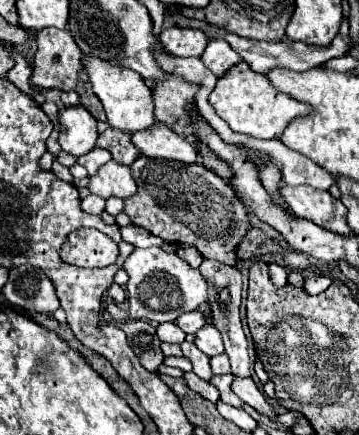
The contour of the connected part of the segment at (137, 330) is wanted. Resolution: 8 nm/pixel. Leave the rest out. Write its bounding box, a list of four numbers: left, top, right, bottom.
[118,319,164,371]

